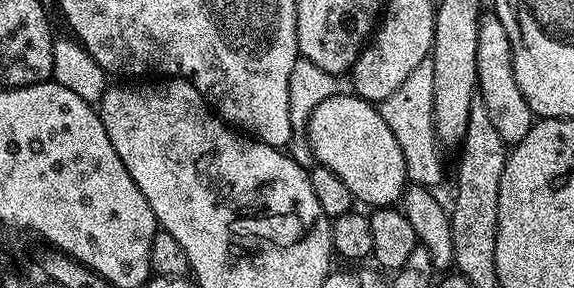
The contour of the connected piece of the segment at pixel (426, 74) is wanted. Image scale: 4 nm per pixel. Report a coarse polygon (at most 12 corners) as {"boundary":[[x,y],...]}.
{"boundary":[[427,59],[376,108],[404,151],[406,176],[446,177]]}

